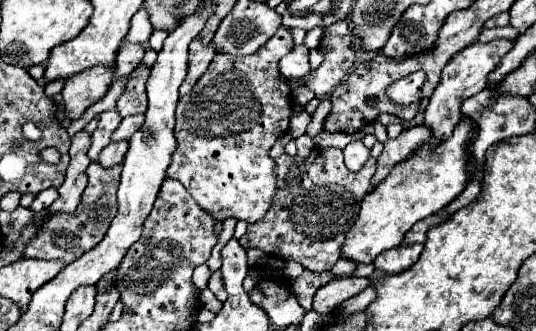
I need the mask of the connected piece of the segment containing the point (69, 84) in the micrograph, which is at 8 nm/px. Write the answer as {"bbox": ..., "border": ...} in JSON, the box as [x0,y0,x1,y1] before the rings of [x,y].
{"bbox":[63,66,113,116],"border":[[[95,66],[83,74],[75,74],[65,80],[63,86],[63,106],[67,116],[81,116],[93,102],[107,94],[107,88],[113,78],[113,68]]]}

